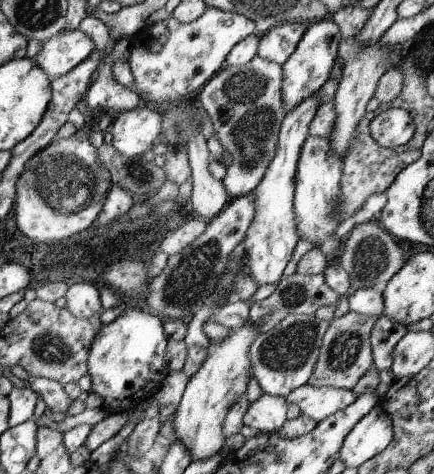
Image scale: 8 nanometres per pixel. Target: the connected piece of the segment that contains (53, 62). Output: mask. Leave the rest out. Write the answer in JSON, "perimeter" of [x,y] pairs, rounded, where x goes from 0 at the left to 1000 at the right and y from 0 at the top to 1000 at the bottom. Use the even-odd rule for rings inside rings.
{"perimeter":[[[154,61],[97,86],[94,103],[71,127],[111,169],[122,169],[166,148],[214,105],[214,89],[191,68]]]}

